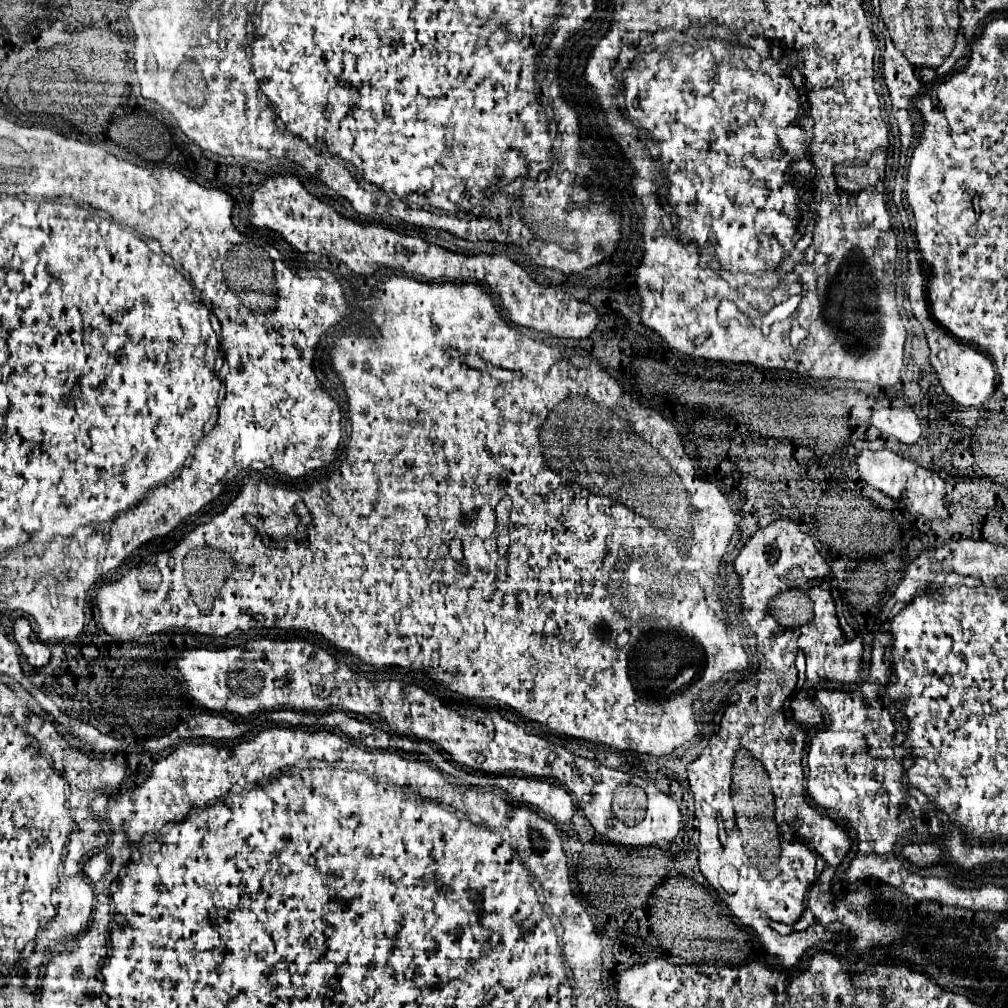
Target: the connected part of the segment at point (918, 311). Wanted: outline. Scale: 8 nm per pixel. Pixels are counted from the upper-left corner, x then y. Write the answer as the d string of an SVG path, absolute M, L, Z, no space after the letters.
M911 249L909 251L909 301L913 307L913 315L917 317L917 321L923 325L929 347L931 347L931 365L935 367L939 381L945 389L945 393L959 405L963 407L979 407L983 405L989 395L995 391L995 369L991 359L983 357L979 349L971 347L971 345L961 345L953 335L949 335L949 331L945 331L941 325L937 325L937 321L931 317L929 311L929 301L925 297L925 273L921 269L921 261L919 261L919 251Z

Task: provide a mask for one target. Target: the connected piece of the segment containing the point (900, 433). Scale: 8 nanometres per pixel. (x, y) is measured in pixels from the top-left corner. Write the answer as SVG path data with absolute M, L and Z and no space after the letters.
M881 409L871 417L873 427L895 437L901 443L915 443L921 437L921 423L913 411Z

